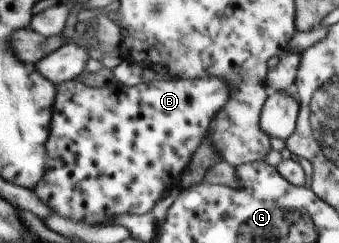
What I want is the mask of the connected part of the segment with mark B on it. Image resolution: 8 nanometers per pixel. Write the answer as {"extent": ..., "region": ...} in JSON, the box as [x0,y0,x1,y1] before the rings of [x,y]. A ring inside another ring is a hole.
{"extent":[32,77,230,226],"region":[[[217,77],[204,79],[167,78],[139,83],[132,87],[125,86],[115,80],[105,83],[99,88],[88,87],[83,85],[81,81],[78,82],[77,79],[55,85],[55,98],[53,99],[48,139],[44,142],[44,171],[38,180],[38,184],[34,186],[32,191],[56,215],[93,226],[111,225],[110,223],[122,214],[142,215],[143,212],[149,212],[153,208],[153,204],[169,188],[179,185],[177,184],[177,178],[179,178],[179,174],[182,174],[181,170],[186,168],[195,150],[202,144],[202,140],[205,139],[205,134],[207,134],[209,121],[226,104],[229,96],[230,83]]]}

